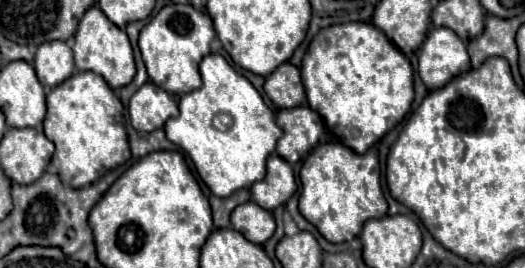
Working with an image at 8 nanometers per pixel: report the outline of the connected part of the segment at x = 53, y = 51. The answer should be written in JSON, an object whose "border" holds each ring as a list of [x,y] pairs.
{"border":[[[62,40],[44,42],[34,58],[34,70],[44,86],[58,86],[74,72],[72,48]]]}

